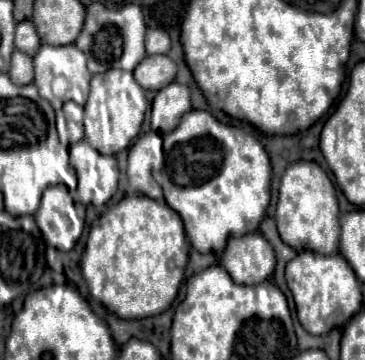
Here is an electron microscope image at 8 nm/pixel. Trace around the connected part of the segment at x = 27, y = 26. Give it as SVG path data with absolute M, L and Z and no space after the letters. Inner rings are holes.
M26 19L26 21L20 21L18 25L16 25L16 47L20 49L20 51L24 51L26 55L34 55L36 51L38 51L38 47L40 47L40 37L38 37L38 33L36 33L36 29L34 29L34 25Z

